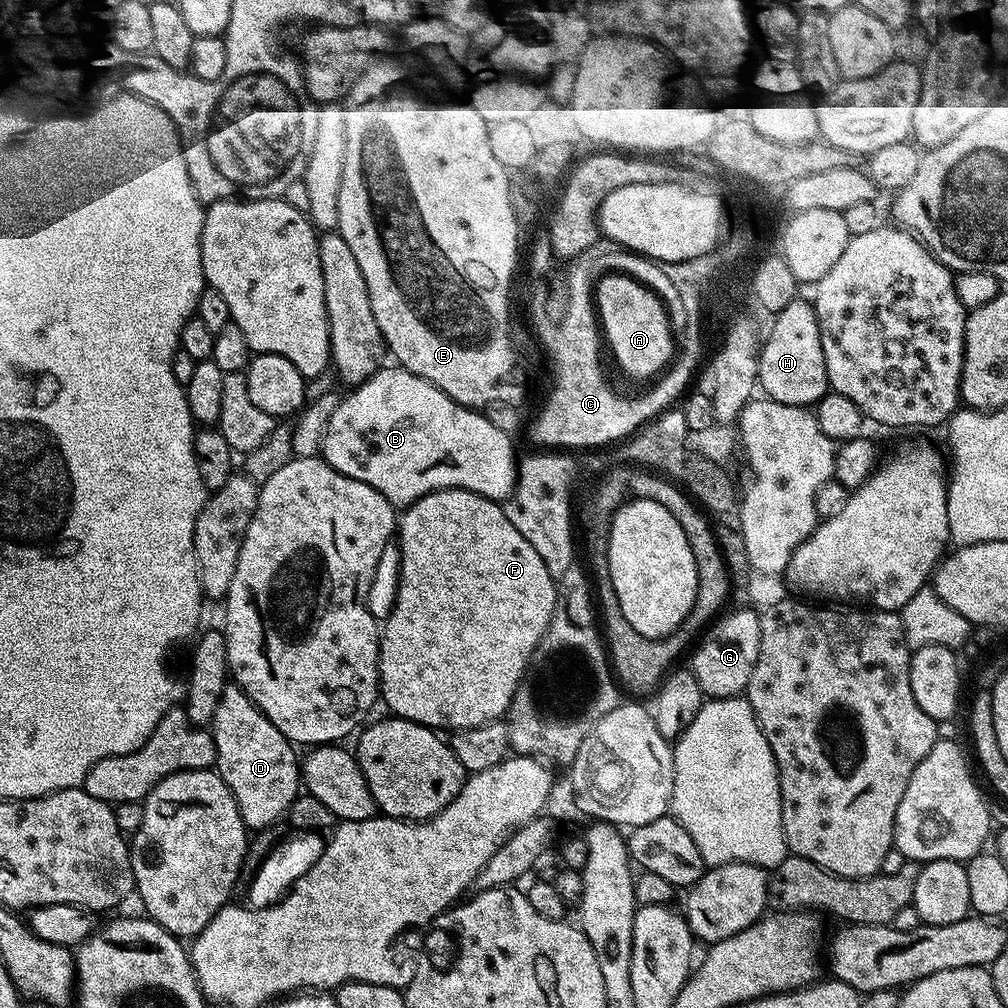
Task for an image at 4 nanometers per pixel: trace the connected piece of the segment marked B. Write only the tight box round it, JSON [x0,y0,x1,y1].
[322,366,518,506]

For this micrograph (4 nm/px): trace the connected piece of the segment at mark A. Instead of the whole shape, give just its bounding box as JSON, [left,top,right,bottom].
[594,275,673,380]

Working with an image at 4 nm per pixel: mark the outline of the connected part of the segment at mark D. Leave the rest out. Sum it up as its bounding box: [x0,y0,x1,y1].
[210,682,302,832]

